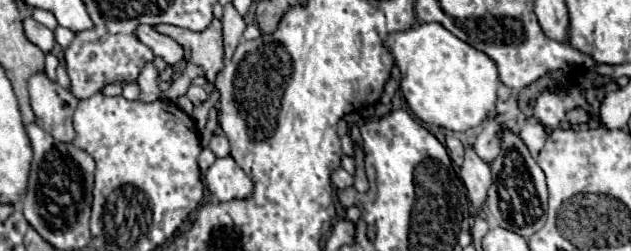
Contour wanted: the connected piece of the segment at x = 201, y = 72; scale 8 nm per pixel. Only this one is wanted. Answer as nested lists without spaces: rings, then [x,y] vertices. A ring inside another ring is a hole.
[[[213,19],[211,25],[205,31],[199,31],[199,33],[189,31],[189,29],[181,29],[181,27],[175,27],[175,25],[157,25],[155,29],[163,35],[173,37],[179,45],[183,45],[185,63],[187,63],[187,69],[185,69],[182,76],[172,82],[169,89],[162,93],[161,99],[176,103],[176,99],[185,95],[189,85],[199,76],[205,77],[209,83],[215,83],[217,73],[223,69],[223,37],[221,37],[221,21],[219,19]]]

